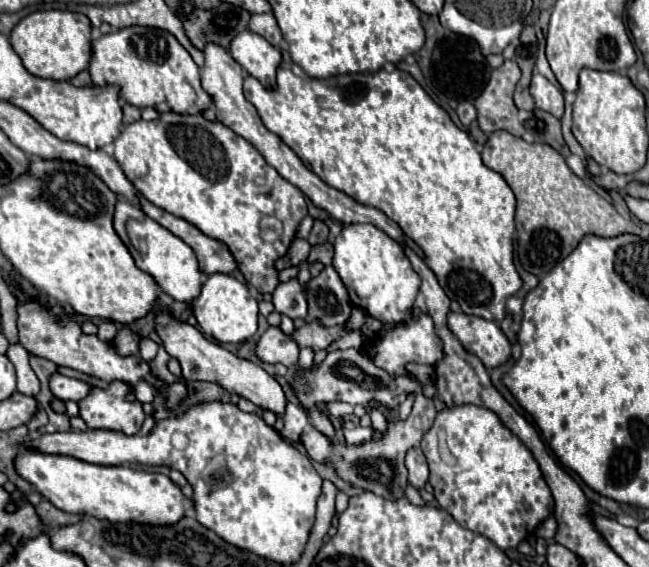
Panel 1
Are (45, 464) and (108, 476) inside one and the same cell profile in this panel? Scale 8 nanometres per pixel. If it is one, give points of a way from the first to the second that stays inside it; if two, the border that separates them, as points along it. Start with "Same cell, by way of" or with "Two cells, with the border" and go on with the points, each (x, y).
Same cell, by way of (84, 486), (102, 485)

